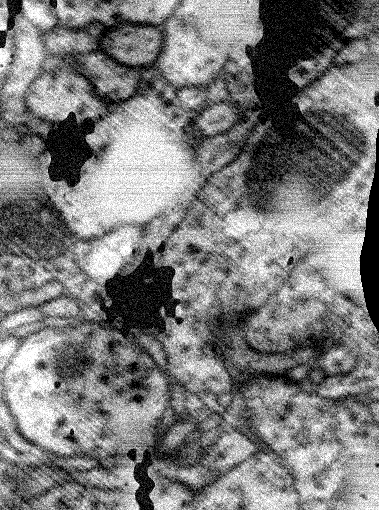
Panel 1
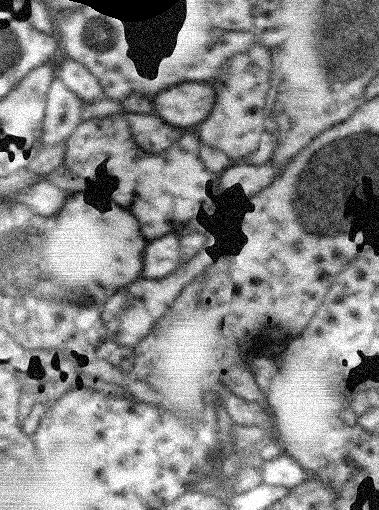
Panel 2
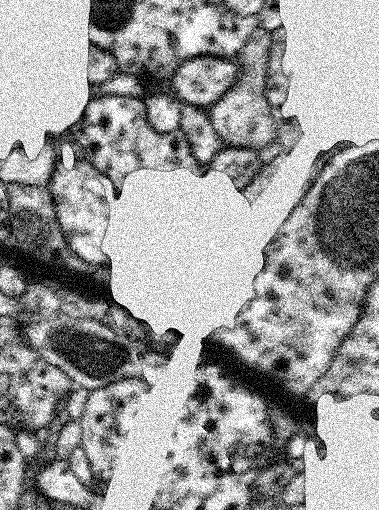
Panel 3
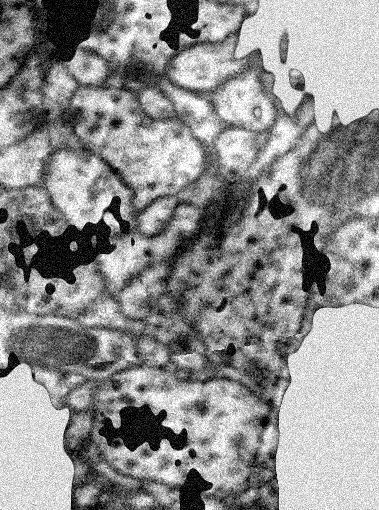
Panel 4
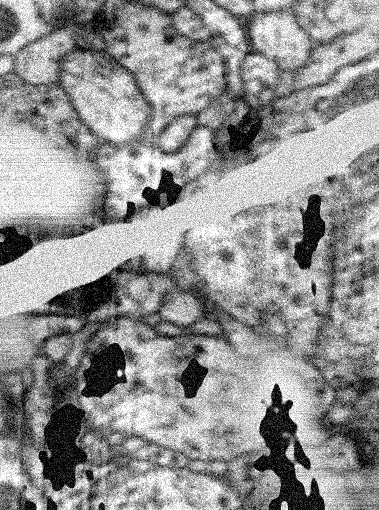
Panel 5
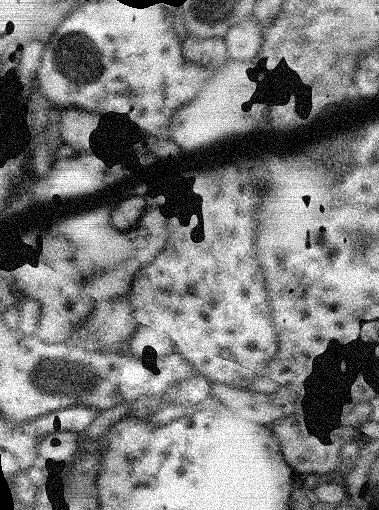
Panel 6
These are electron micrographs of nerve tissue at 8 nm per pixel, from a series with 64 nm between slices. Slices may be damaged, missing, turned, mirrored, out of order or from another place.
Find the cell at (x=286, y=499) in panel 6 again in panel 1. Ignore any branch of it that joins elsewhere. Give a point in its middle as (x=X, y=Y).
(x=89, y=391)

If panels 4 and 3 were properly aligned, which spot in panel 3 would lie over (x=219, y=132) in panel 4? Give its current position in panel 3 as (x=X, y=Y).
(x=215, y=153)

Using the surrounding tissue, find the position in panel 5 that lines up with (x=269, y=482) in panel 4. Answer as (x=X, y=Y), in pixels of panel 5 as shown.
(x=245, y=451)

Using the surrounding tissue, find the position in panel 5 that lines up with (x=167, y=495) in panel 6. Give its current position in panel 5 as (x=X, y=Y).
(x=149, y=403)

